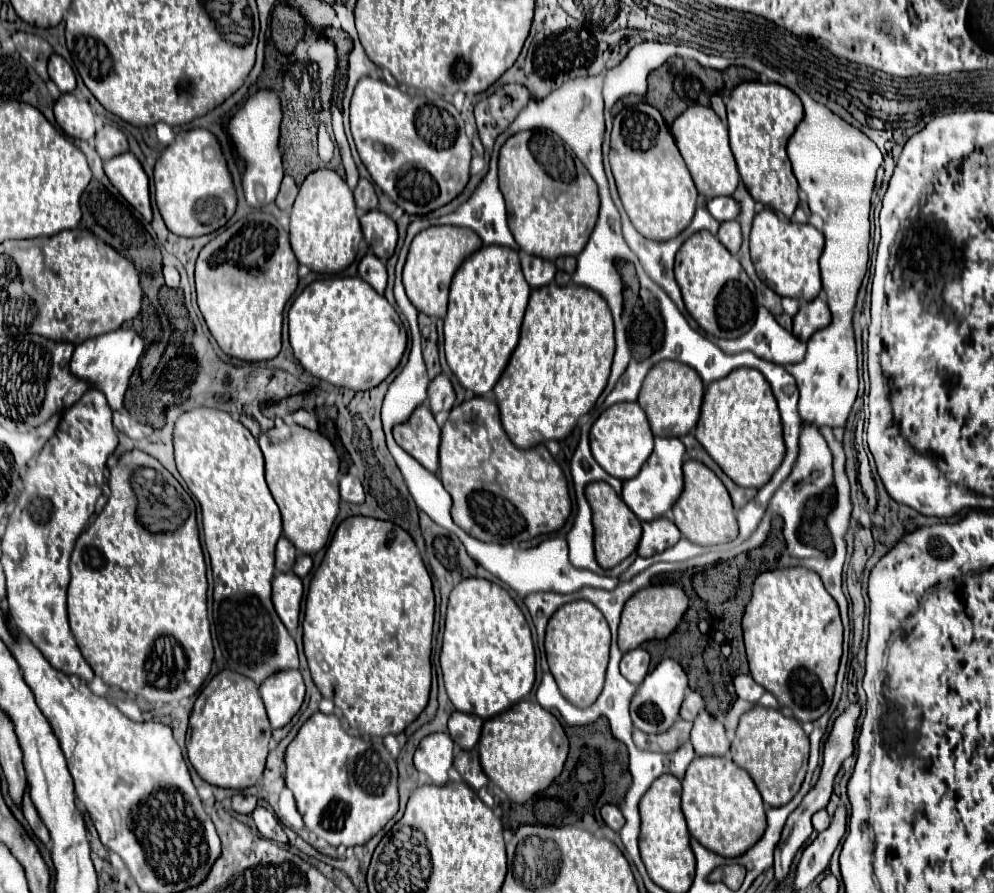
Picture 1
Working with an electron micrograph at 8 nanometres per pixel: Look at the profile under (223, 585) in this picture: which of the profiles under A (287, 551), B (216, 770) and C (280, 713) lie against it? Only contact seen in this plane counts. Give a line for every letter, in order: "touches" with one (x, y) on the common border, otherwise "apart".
A: touches (274, 554)
B: touches (243, 674)
C: touches (277, 671)

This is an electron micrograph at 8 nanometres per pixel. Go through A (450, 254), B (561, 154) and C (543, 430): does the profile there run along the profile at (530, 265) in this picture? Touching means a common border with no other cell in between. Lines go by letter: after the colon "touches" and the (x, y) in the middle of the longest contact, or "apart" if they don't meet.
A: apart
B: touches (537, 256)
C: touches (544, 285)

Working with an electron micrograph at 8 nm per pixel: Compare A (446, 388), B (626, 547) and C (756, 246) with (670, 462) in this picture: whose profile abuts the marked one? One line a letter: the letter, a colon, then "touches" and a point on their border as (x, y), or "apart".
A: apart
B: touches (629, 508)
C: apart

